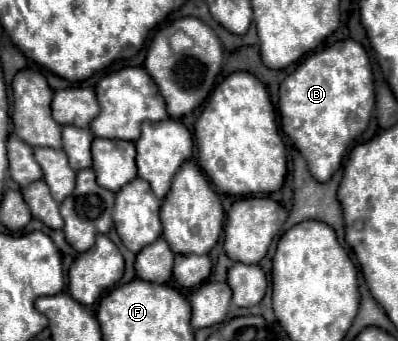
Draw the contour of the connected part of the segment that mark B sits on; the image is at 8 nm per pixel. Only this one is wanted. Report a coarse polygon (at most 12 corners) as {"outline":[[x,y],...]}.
{"outline":[[351,38],[279,88],[283,132],[317,182],[369,126],[375,86]]}

